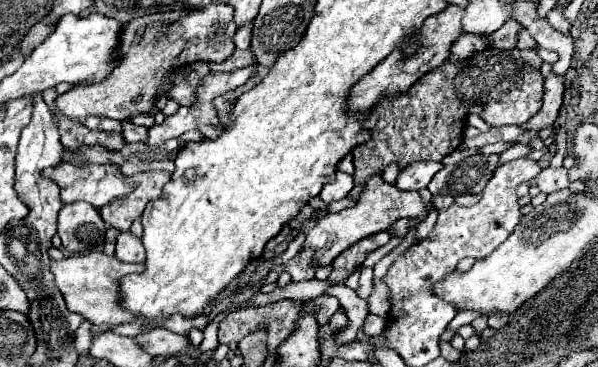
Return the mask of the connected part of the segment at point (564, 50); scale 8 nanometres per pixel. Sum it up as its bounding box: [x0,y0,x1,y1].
[539,18,573,76]

